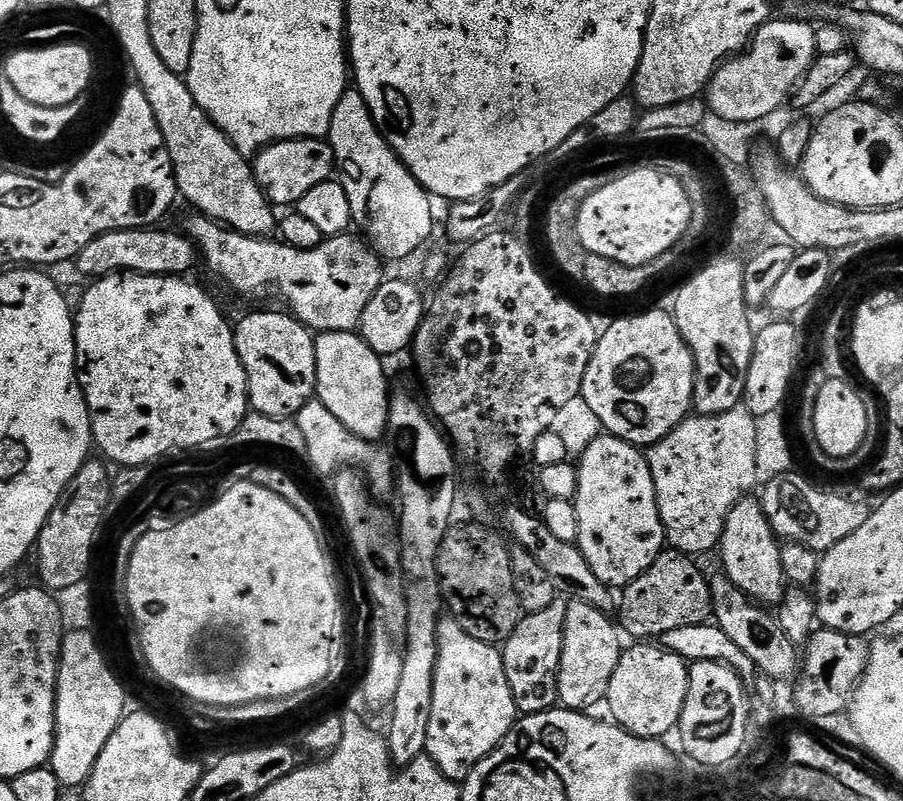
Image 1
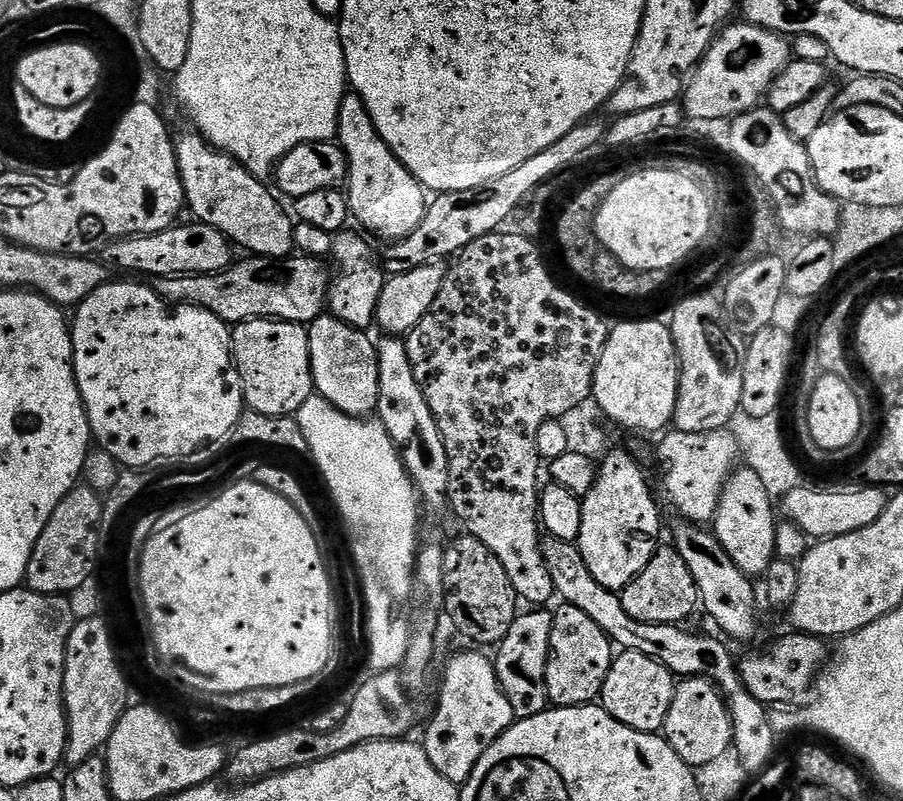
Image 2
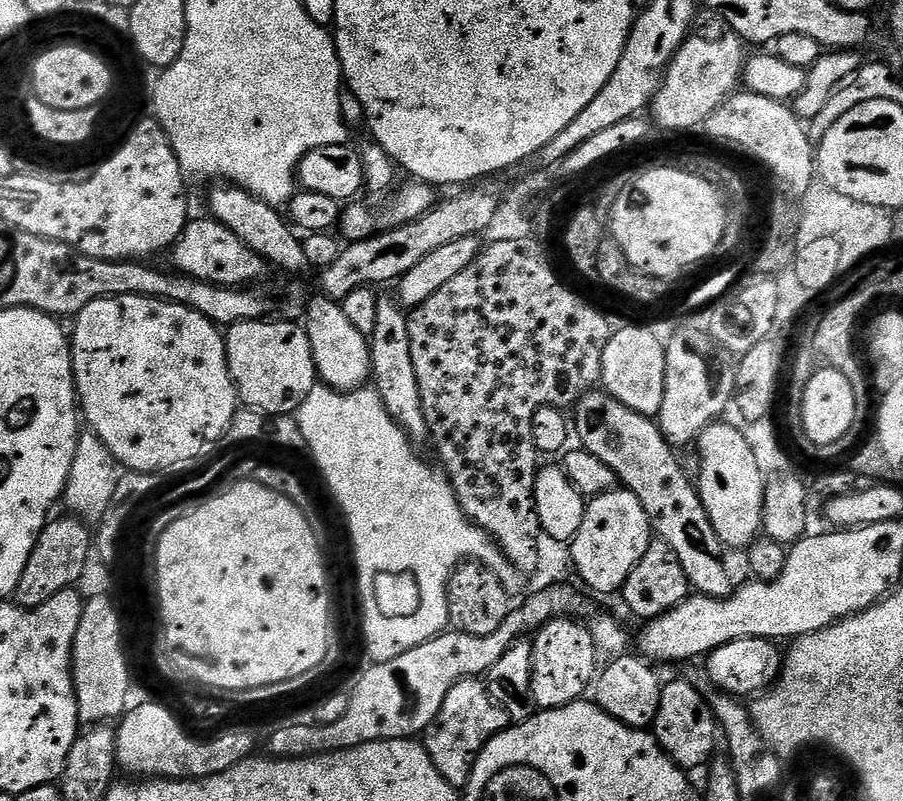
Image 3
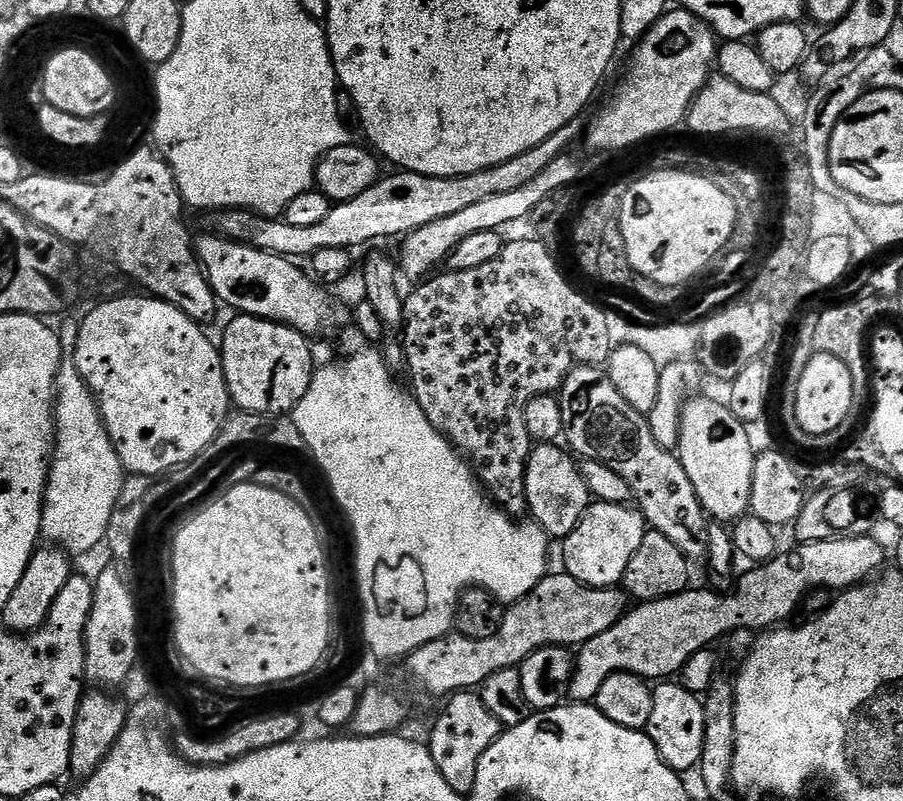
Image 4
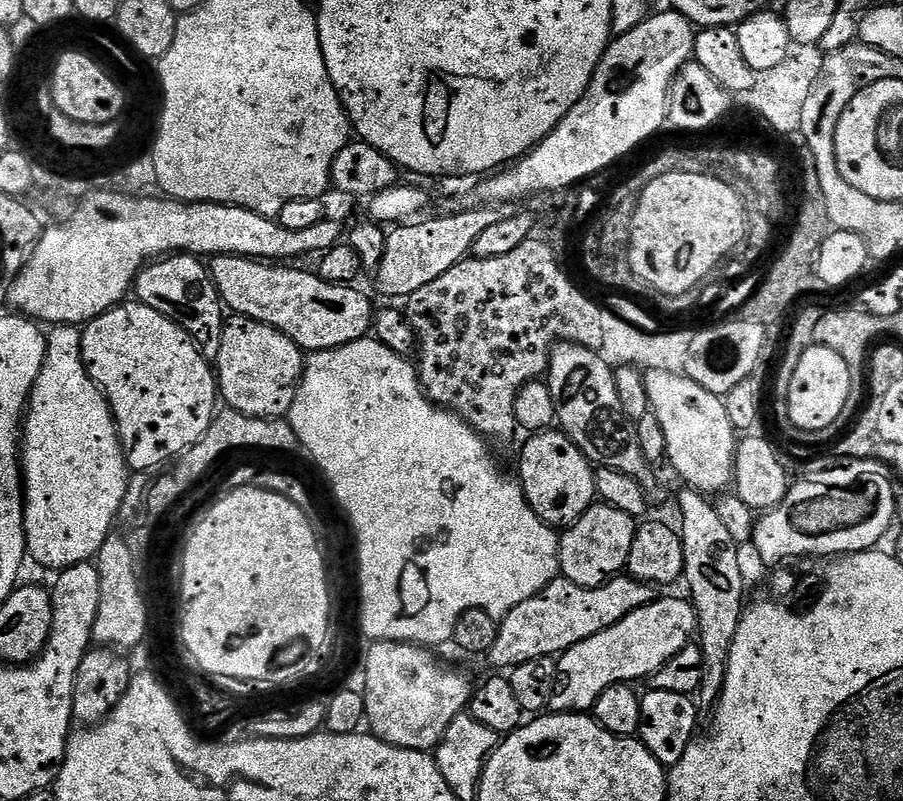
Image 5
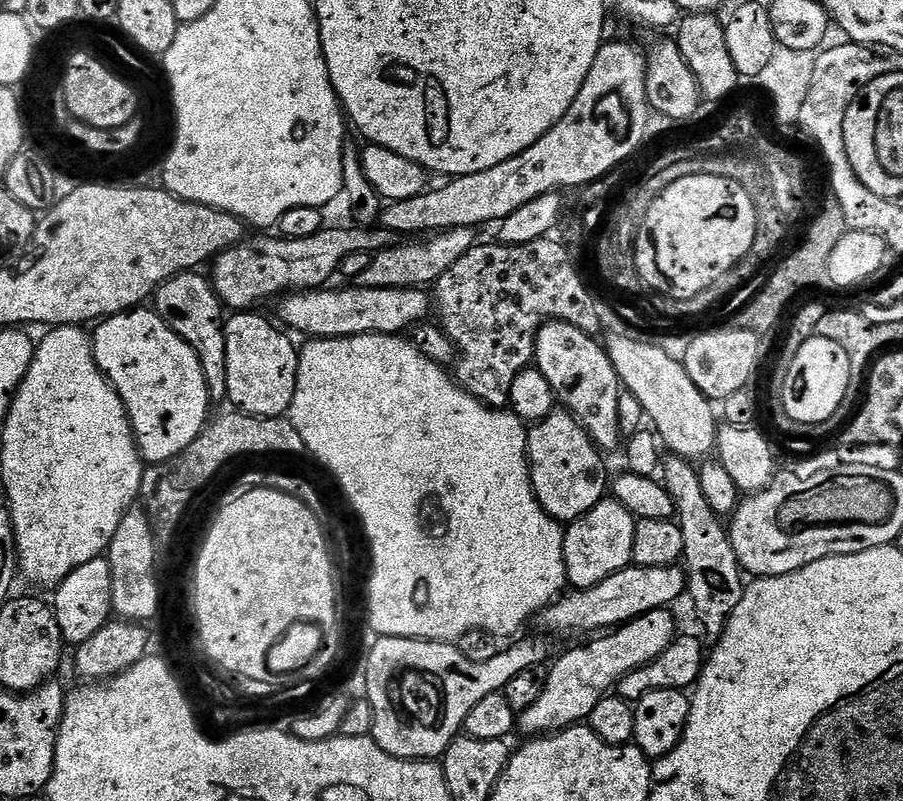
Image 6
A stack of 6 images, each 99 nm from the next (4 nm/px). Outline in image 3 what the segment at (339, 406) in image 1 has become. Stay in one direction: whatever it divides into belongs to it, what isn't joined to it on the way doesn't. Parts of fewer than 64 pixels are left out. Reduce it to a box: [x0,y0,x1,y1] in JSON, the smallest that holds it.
[302,294,372,392]

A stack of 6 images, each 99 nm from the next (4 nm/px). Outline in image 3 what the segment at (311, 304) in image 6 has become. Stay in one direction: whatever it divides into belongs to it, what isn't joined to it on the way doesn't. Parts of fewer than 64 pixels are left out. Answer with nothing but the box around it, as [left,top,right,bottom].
[170,218,266,288]

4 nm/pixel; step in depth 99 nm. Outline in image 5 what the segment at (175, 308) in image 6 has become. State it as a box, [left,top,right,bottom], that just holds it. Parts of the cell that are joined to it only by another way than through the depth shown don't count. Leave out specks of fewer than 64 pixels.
[134,254,226,362]

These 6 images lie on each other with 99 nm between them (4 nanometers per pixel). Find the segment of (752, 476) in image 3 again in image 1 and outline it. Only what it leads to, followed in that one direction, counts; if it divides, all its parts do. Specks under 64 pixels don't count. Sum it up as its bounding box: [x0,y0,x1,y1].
[718,499,786,606]

